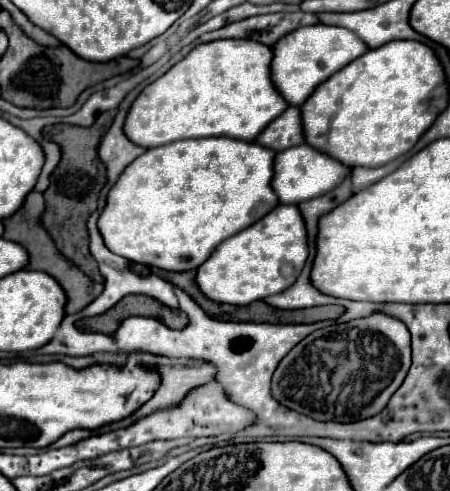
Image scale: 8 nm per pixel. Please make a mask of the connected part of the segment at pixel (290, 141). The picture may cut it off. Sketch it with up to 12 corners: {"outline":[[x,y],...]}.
{"outline":[[290,106],[256,142],[274,152],[302,144],[300,108]]}

